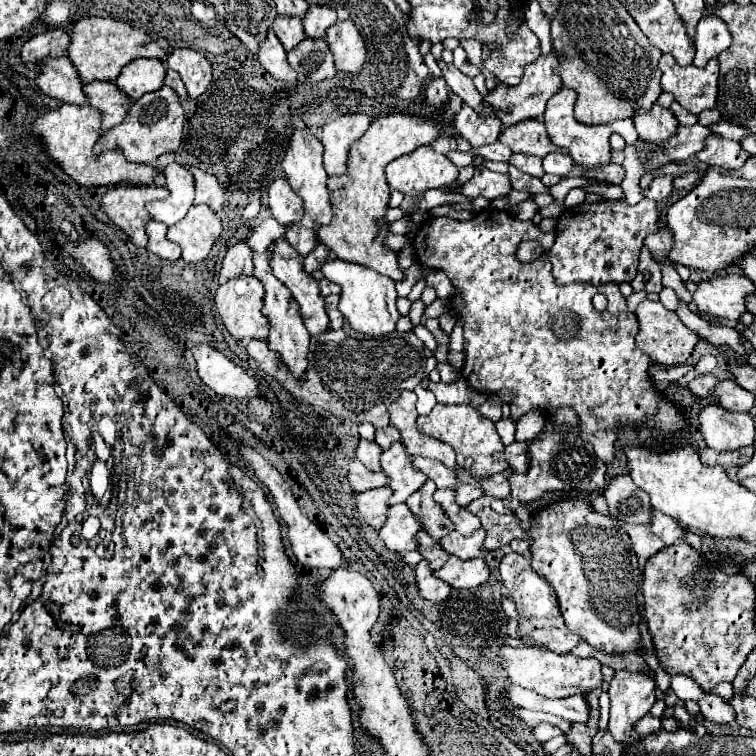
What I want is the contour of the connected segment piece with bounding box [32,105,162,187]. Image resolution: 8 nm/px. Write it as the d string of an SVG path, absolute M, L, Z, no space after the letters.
M62 105L60 109L54 109L46 113L44 117L38 117L32 125L32 131L40 135L42 143L48 149L48 155L62 165L64 173L70 175L80 185L116 185L116 183L130 183L130 185L148 185L152 187L158 177L162 177L162 171L154 165L144 163L130 163L124 159L124 153L120 149L110 149L108 153L94 153L94 145L98 137L102 135L100 129L100 111L92 109L90 105Z

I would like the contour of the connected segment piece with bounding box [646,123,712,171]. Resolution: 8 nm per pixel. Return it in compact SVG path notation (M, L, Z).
M696 123L692 127L680 125L678 133L664 147L660 147L652 153L650 161L646 163L646 171L656 169L670 161L684 161L684 159L696 155L700 149L704 149L704 141L710 133L712 133L710 127L700 125L700 123Z

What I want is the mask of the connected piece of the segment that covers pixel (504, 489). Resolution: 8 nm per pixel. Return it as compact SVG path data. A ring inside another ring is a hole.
M506 469L502 473L496 473L488 479L480 479L486 495L494 495L494 497L500 497L500 499L508 499L510 497L510 475L512 475L512 469Z

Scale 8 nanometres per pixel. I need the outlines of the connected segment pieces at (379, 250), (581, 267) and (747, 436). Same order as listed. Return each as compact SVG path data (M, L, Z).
M396 113L372 121L364 137L350 147L348 173L328 179L334 217L328 225L318 227L316 231L318 239L326 243L338 259L370 267L382 275L388 275L396 283L404 281L404 271L398 265L398 251L386 247L390 227L390 223L386 221L390 187L386 183L384 169L396 157L406 155L412 149L418 149L420 145L430 145L432 141L436 141L440 137L442 127L444 125L434 121Z
M642 199L634 207L624 201L600 201L564 209L556 227L556 243L548 253L554 281L558 285L570 285L576 281L592 285L632 281L636 277L644 239L656 229L658 209L652 199Z
M708 405L700 413L700 429L710 449L736 451L754 443L754 421L748 413L734 413Z

